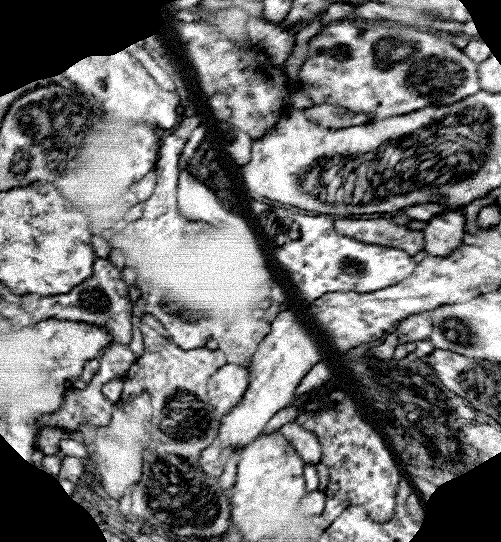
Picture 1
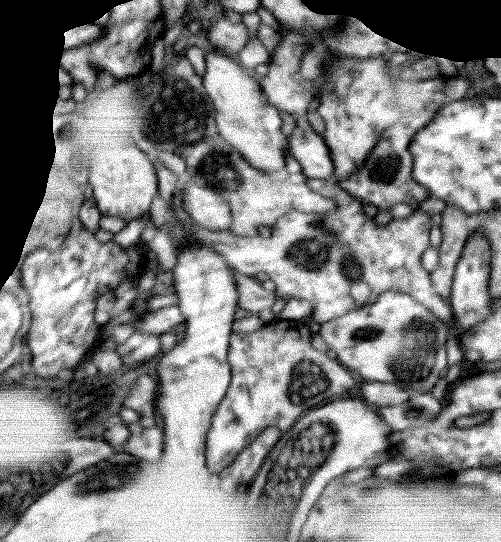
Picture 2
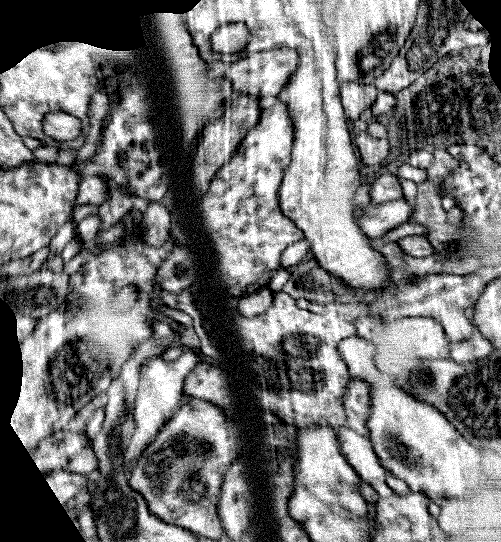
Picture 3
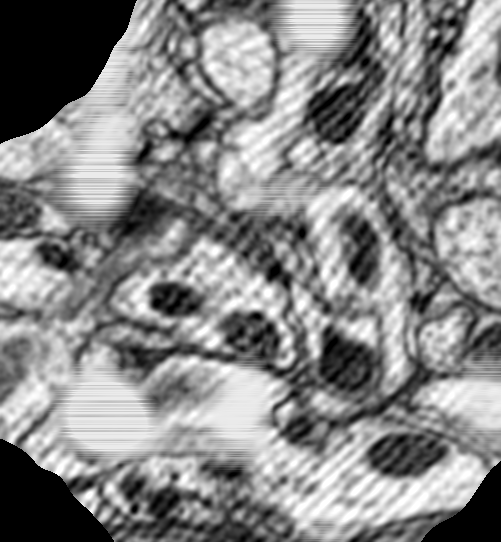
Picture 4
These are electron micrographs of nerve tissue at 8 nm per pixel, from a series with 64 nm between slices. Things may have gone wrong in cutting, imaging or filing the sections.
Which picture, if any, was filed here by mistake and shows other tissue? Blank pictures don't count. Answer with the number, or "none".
none

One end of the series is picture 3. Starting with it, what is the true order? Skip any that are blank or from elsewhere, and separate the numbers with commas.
3, 2, 1, 4

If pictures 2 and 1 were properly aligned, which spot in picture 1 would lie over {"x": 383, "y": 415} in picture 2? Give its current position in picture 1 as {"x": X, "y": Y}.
{"x": 243, "y": 151}

